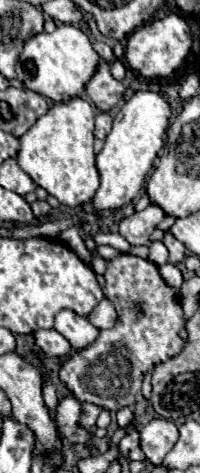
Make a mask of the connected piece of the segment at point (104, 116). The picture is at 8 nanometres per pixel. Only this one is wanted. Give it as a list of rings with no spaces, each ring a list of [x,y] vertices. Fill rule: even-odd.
[[[100,112],[96,116],[96,130],[94,130],[94,136],[96,138],[104,138],[108,132],[110,132],[110,126],[112,126],[112,116],[108,112]]]

